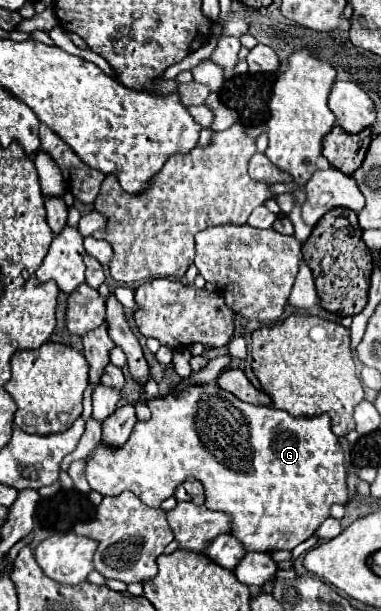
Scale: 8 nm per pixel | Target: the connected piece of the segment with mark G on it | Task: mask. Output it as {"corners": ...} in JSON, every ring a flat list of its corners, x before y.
{"corners":[[190,385,182,389,180,393,170,393,166,397,158,397,154,401,148,401,148,407,152,411,150,421,146,423,136,423,130,439,126,441,124,447,118,449,108,449,106,445,98,443,96,449,88,455,88,465,86,465,86,479,94,491,100,495,118,495,122,491,132,491,140,501,144,501,150,507,160,507,160,503,168,497,172,497,174,489,184,483,188,477,196,477,204,489,206,489,206,507,212,511,222,511,234,519,234,537,244,545,246,551,264,551,264,553,274,553,280,549,292,551,298,543,306,541,316,533,316,529,322,525,324,519,330,517,330,507,334,503,346,505,348,501,348,489,346,489,346,467,344,467,344,453,338,443,338,437,330,431,330,417,328,415,318,415,318,417,294,417,288,415,286,411,280,411,276,407,260,407,260,405,250,405,242,403,236,399,232,393,222,391,218,385]]}

